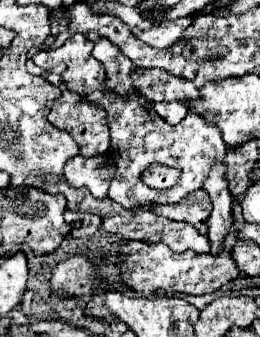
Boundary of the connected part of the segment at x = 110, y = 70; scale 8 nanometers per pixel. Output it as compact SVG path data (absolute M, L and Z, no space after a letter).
M87 35L87 37L91 37L91 41L95 41L93 57L99 59L107 71L107 87L121 95L133 93L133 83L131 83L129 75L135 69L135 63L131 59L123 57L119 47L111 45L111 41L107 41L105 37L95 37L95 35Z

